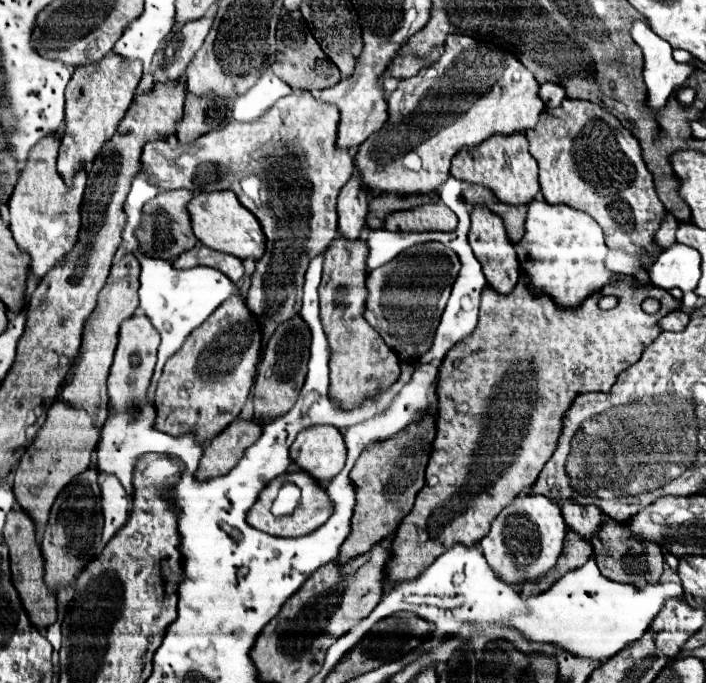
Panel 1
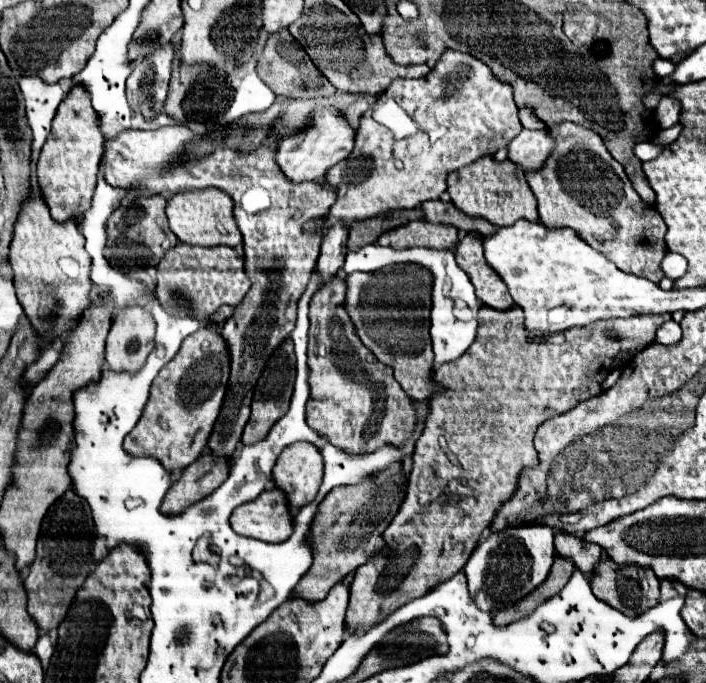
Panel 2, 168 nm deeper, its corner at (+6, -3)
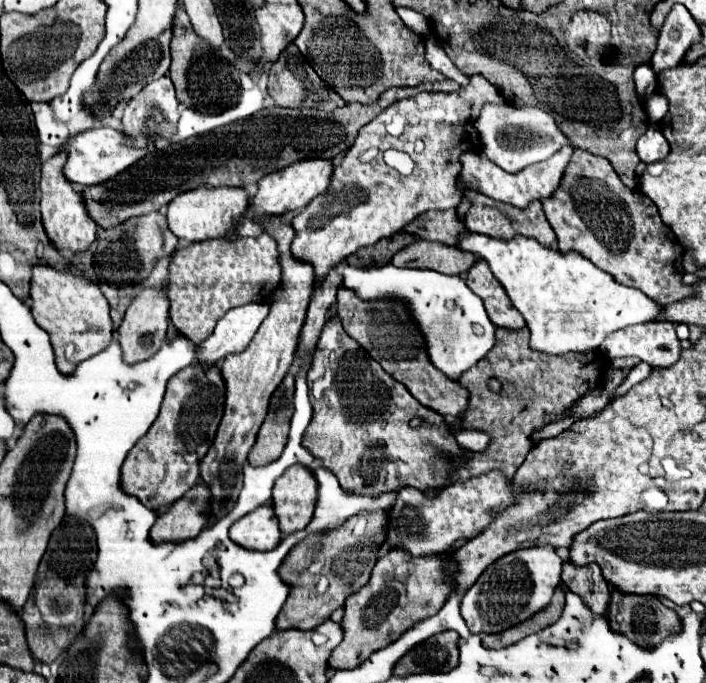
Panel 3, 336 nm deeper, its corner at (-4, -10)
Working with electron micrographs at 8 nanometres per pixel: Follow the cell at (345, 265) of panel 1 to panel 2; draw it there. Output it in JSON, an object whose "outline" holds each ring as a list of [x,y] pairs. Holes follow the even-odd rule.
{"outline":[[[340,278],[320,286],[312,296],[308,368],[310,400],[306,404],[306,422],[332,446],[348,454],[370,454],[386,444],[404,446],[412,436],[416,428],[412,398],[394,380],[392,368],[378,362],[356,336],[344,310],[344,280]]]}

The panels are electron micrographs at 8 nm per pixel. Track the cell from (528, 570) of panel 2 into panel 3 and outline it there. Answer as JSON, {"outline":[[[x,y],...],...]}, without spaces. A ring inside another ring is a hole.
{"outline":[[[554,547],[518,549],[494,561],[462,599],[462,617],[474,633],[500,633],[544,609],[560,585],[562,559]]]}

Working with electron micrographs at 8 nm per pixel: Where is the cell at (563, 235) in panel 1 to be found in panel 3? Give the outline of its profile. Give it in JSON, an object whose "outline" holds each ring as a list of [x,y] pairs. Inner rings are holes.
{"outline":[[[478,233],[460,235],[458,247],[486,259],[512,305],[526,319],[530,347],[548,355],[596,349],[608,333],[636,323],[658,321],[658,315],[662,315],[662,305],[656,305],[642,291],[618,283],[610,273],[594,267],[594,263],[576,251],[562,253],[542,247],[542,243],[524,235],[504,241]]]}

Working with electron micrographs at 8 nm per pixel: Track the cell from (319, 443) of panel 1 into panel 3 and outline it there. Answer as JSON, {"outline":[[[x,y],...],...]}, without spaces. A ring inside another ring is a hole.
{"outline":[[[306,465],[288,467],[272,489],[274,513],[284,535],[304,529],[314,517],[318,481]]]}

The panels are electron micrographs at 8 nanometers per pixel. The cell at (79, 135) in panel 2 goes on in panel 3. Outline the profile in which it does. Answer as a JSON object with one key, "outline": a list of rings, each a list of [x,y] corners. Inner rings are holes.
{"outline":[[[60,149],[54,157],[50,157],[44,165],[42,165],[42,181],[40,181],[40,189],[42,189],[42,221],[44,221],[44,229],[50,237],[50,241],[58,247],[58,249],[68,249],[68,251],[84,251],[88,249],[94,241],[96,241],[96,223],[90,219],[88,211],[86,211],[86,201],[82,199],[82,191],[74,187],[74,183],[70,183],[64,175],[62,175],[62,167],[66,165],[68,153],[64,149]]]}

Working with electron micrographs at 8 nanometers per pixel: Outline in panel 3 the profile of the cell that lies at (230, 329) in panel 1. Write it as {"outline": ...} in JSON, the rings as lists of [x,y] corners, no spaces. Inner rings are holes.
{"outline":[[[192,363],[186,371],[174,375],[166,387],[158,419],[130,449],[122,465],[122,489],[138,497],[146,507],[164,511],[194,487],[200,479],[200,461],[208,453],[222,419],[224,399],[226,383],[222,383],[222,373],[216,365],[204,371],[202,363]]]}

